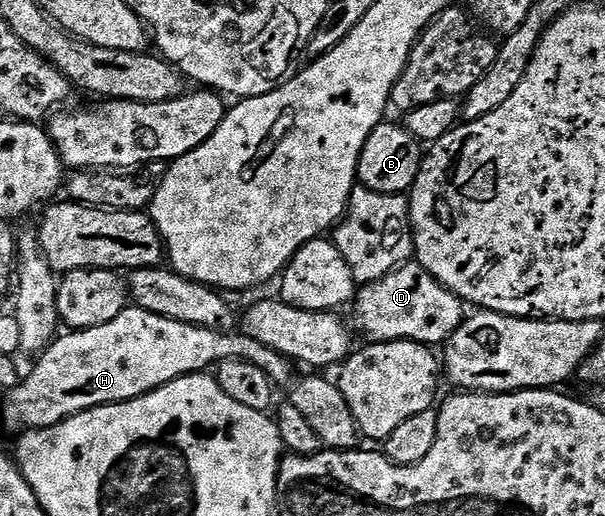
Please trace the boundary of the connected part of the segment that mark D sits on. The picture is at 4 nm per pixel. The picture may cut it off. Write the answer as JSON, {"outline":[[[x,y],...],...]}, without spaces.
{"outline":[[[418,263],[402,265],[389,275],[362,286],[354,295],[354,305],[354,328],[358,332],[360,329],[372,342],[416,341],[428,347],[442,346],[465,320],[464,302],[437,283],[437,279]]]}

